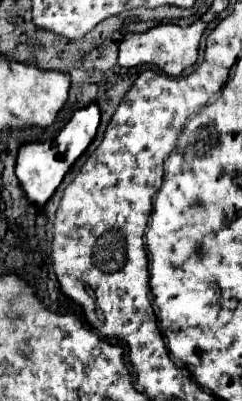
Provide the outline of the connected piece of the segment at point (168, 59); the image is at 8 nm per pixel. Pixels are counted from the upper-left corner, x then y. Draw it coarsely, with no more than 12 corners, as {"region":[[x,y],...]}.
{"region":[[158,25],[128,33],[120,67],[178,77],[198,59],[204,29]]}

